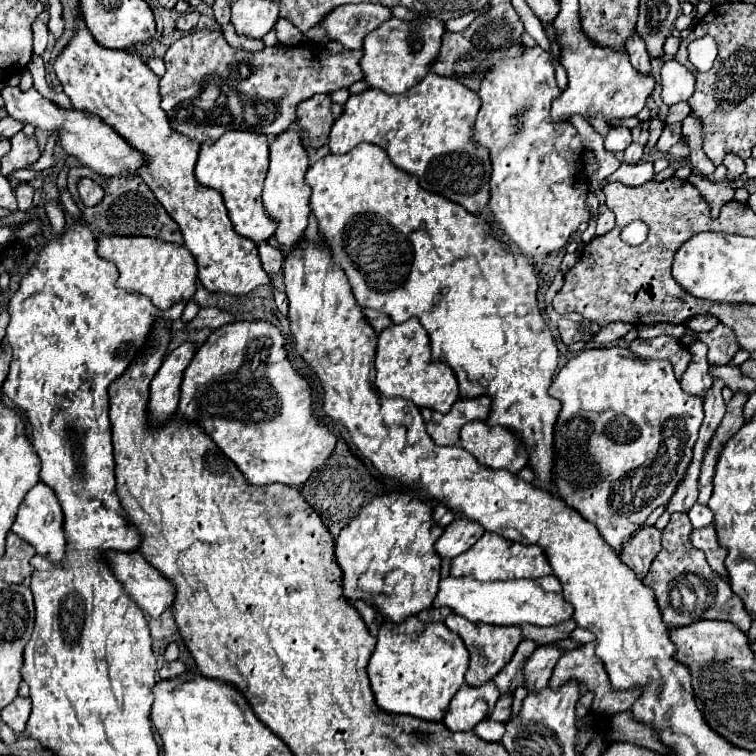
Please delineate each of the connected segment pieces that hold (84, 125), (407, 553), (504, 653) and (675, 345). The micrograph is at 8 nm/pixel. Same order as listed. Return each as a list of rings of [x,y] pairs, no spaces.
[[[5,86],[1,90],[1,98],[5,100],[5,108],[9,112],[9,116],[13,116],[15,120],[21,120],[25,124],[33,124],[35,128],[53,132],[59,130],[59,142],[63,146],[63,150],[79,160],[81,164],[85,164],[87,168],[95,170],[97,174],[103,176],[135,176],[137,168],[143,166],[145,158],[141,156],[141,152],[135,152],[133,148],[129,148],[129,144],[117,136],[117,132],[113,132],[111,128],[107,128],[99,118],[87,116],[85,112],[79,112],[75,108],[65,110],[59,108],[57,104],[53,104],[51,100],[43,98],[35,88],[29,90],[21,90],[19,86]]]
[[[401,492],[375,496],[337,538],[343,594],[351,602],[367,600],[375,604],[385,620],[395,624],[429,608],[441,580],[441,558],[435,552],[435,542],[441,534],[443,528],[433,520],[431,504]]]
[[[449,614],[445,618],[445,624],[447,624],[447,628],[451,628],[453,632],[457,632],[463,638],[463,642],[465,642],[469,654],[471,654],[469,668],[467,668],[467,674],[465,674],[465,682],[469,686],[481,686],[487,680],[491,680],[507,664],[507,660],[511,660],[517,644],[521,642],[521,628],[519,626],[495,628],[495,626],[489,626],[489,624],[471,624],[467,618],[463,618],[459,614]]]
[[[657,336],[653,340],[637,338],[637,340],[633,340],[629,344],[629,350],[633,354],[637,354],[639,358],[643,358],[643,360],[649,360],[649,358],[661,358],[661,360],[665,358],[665,360],[669,360],[673,364],[675,376],[679,380],[681,380],[683,370],[687,368],[687,364],[691,360],[691,354],[687,352],[687,348],[683,348],[679,344],[679,340],[673,338],[673,336]]]

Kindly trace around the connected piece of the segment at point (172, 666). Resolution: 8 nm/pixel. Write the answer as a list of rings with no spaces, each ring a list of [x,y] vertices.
[[[175,660],[175,662],[165,662],[163,664],[163,668],[159,670],[159,678],[163,678],[163,680],[167,680],[167,678],[177,678],[177,676],[181,676],[183,672],[187,672],[189,668],[183,664],[183,662],[179,662],[179,660]]]

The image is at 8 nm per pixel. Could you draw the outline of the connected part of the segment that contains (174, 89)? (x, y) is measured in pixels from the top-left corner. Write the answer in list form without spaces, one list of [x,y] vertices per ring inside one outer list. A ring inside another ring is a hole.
[[[193,30],[185,38],[173,42],[165,54],[167,72],[161,78],[161,96],[163,96],[163,110],[171,120],[171,126],[199,142],[207,142],[209,138],[215,140],[227,130],[247,130],[259,134],[273,134],[285,132],[291,122],[295,122],[299,102],[321,94],[321,92],[335,92],[341,88],[349,88],[353,82],[363,80],[363,72],[359,66],[363,52],[361,50],[341,50],[331,54],[327,48],[319,46],[287,46],[287,48],[263,48],[261,52],[249,54],[241,48],[231,48],[221,30]],[[237,64],[247,66],[247,78],[235,78],[233,66]]]

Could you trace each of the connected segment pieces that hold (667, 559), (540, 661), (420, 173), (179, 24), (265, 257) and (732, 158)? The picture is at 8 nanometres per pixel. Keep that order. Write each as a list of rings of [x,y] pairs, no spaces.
[[[679,512],[671,516],[669,526],[663,530],[663,550],[657,554],[647,578],[643,580],[649,588],[655,590],[655,600],[661,610],[663,622],[667,624],[667,628],[673,628],[673,626],[687,626],[691,622],[705,618],[727,620],[737,624],[743,632],[749,632],[753,622],[751,614],[743,608],[739,596],[731,592],[731,586],[709,568],[703,552],[691,546],[689,540],[691,530],[693,526],[689,522],[689,516],[683,516]]]
[[[549,644],[549,646],[537,646],[533,656],[525,664],[525,682],[529,690],[539,690],[545,688],[557,660],[563,656],[563,650]]]
[[[429,72],[419,84],[399,96],[371,88],[349,96],[343,116],[331,128],[329,150],[333,154],[345,154],[359,142],[377,144],[397,168],[417,176],[425,190],[461,204],[471,214],[479,214],[491,196],[489,150],[473,138],[479,108],[481,100],[477,92],[435,72]]]
[[[191,10],[191,12],[187,12],[187,14],[183,14],[183,16],[177,18],[175,28],[181,30],[181,32],[189,32],[189,30],[193,30],[197,26],[197,20],[199,20],[199,14]]]
[[[261,242],[257,244],[257,250],[259,250],[259,258],[261,258],[261,266],[267,274],[275,274],[275,272],[281,272],[281,266],[283,266],[283,260],[285,260],[285,254],[267,244],[267,242]]]
[[[727,154],[723,164],[727,168],[727,180],[731,180],[731,182],[737,180],[745,172],[745,162],[739,156],[735,156],[735,154]]]

